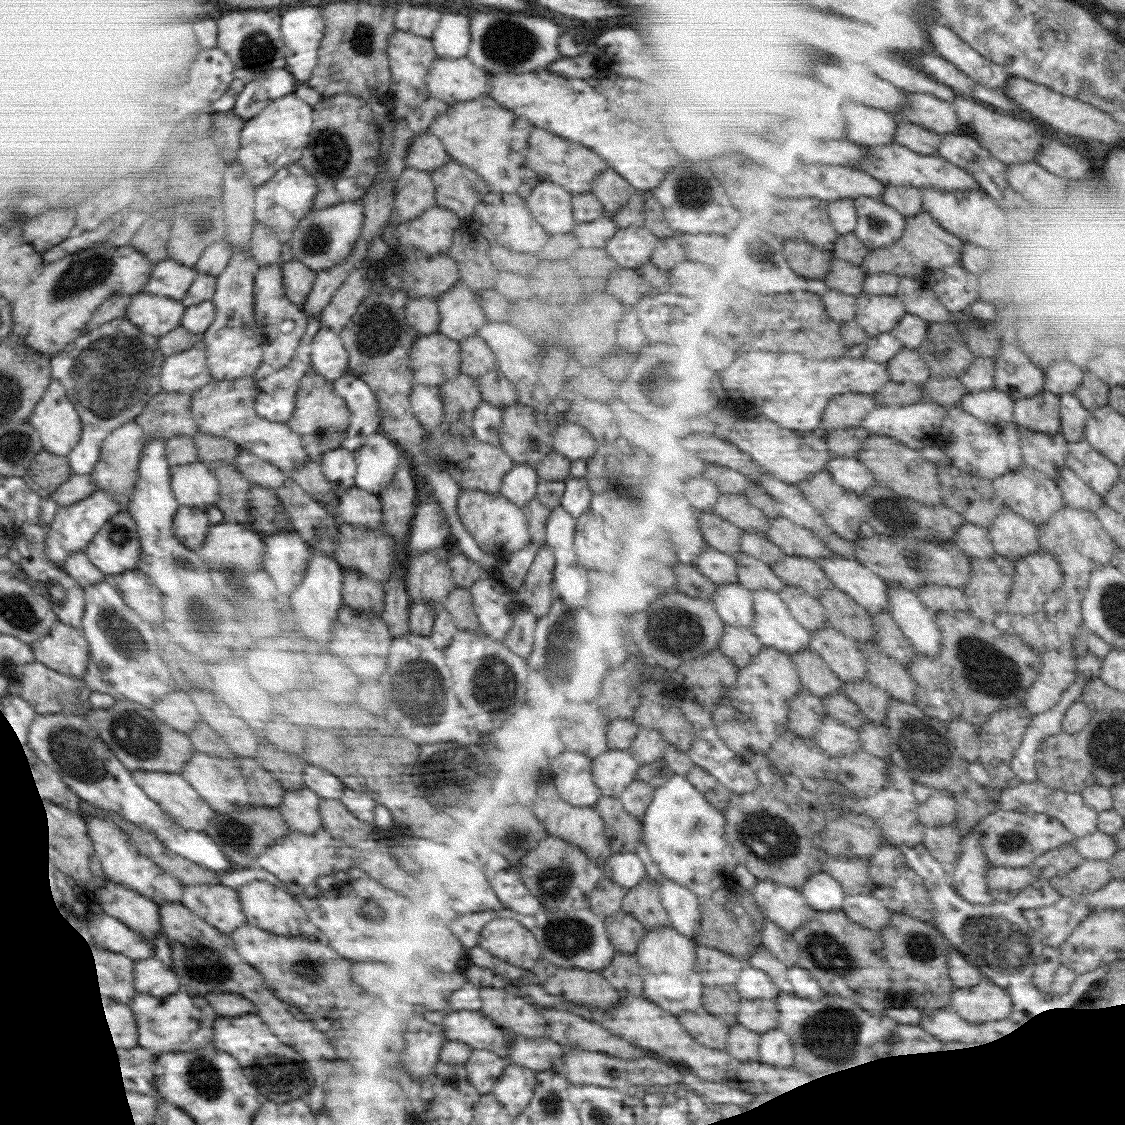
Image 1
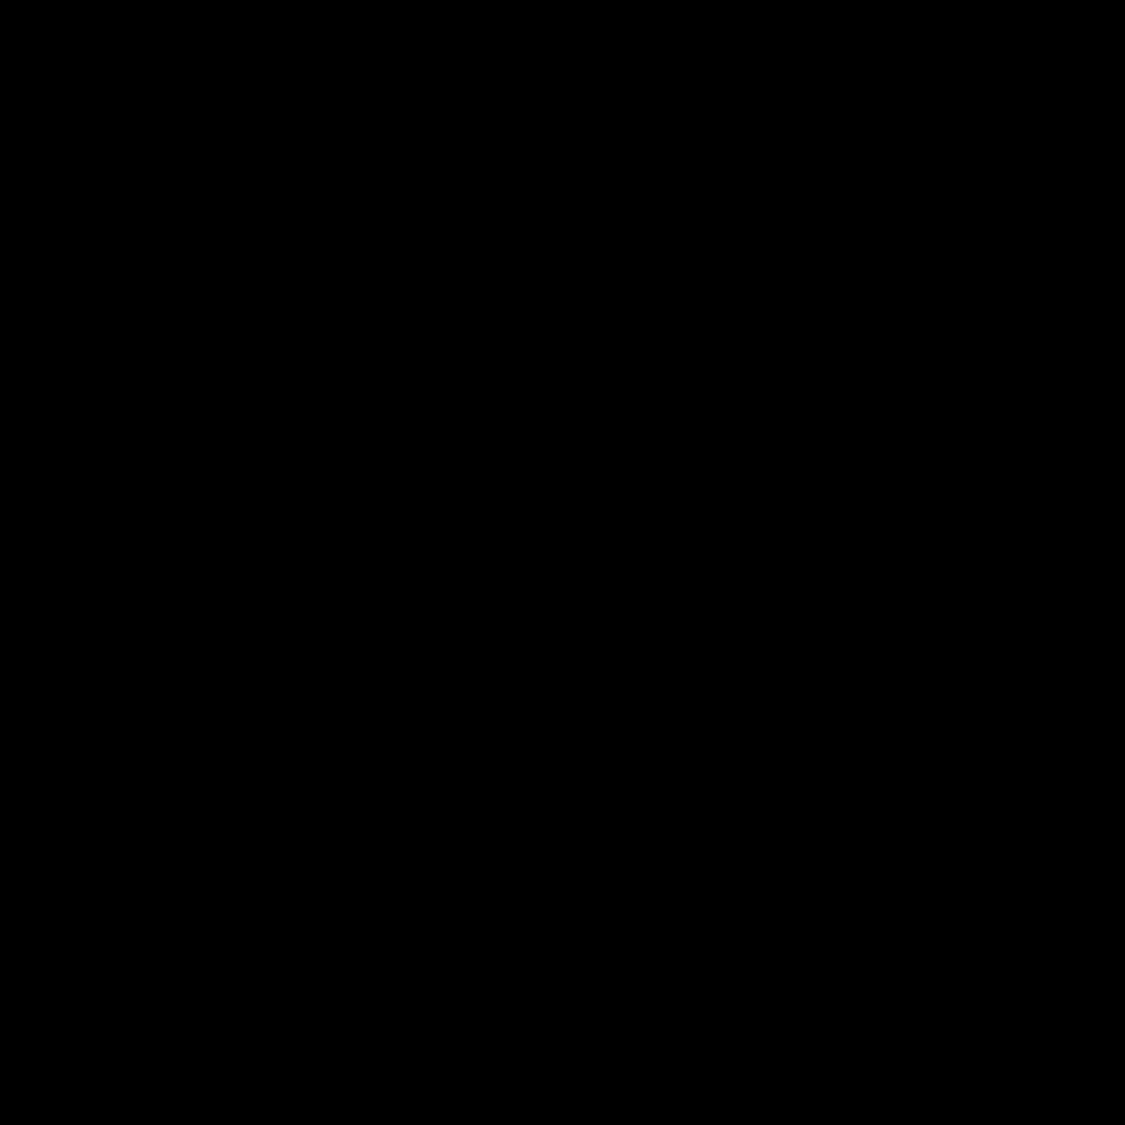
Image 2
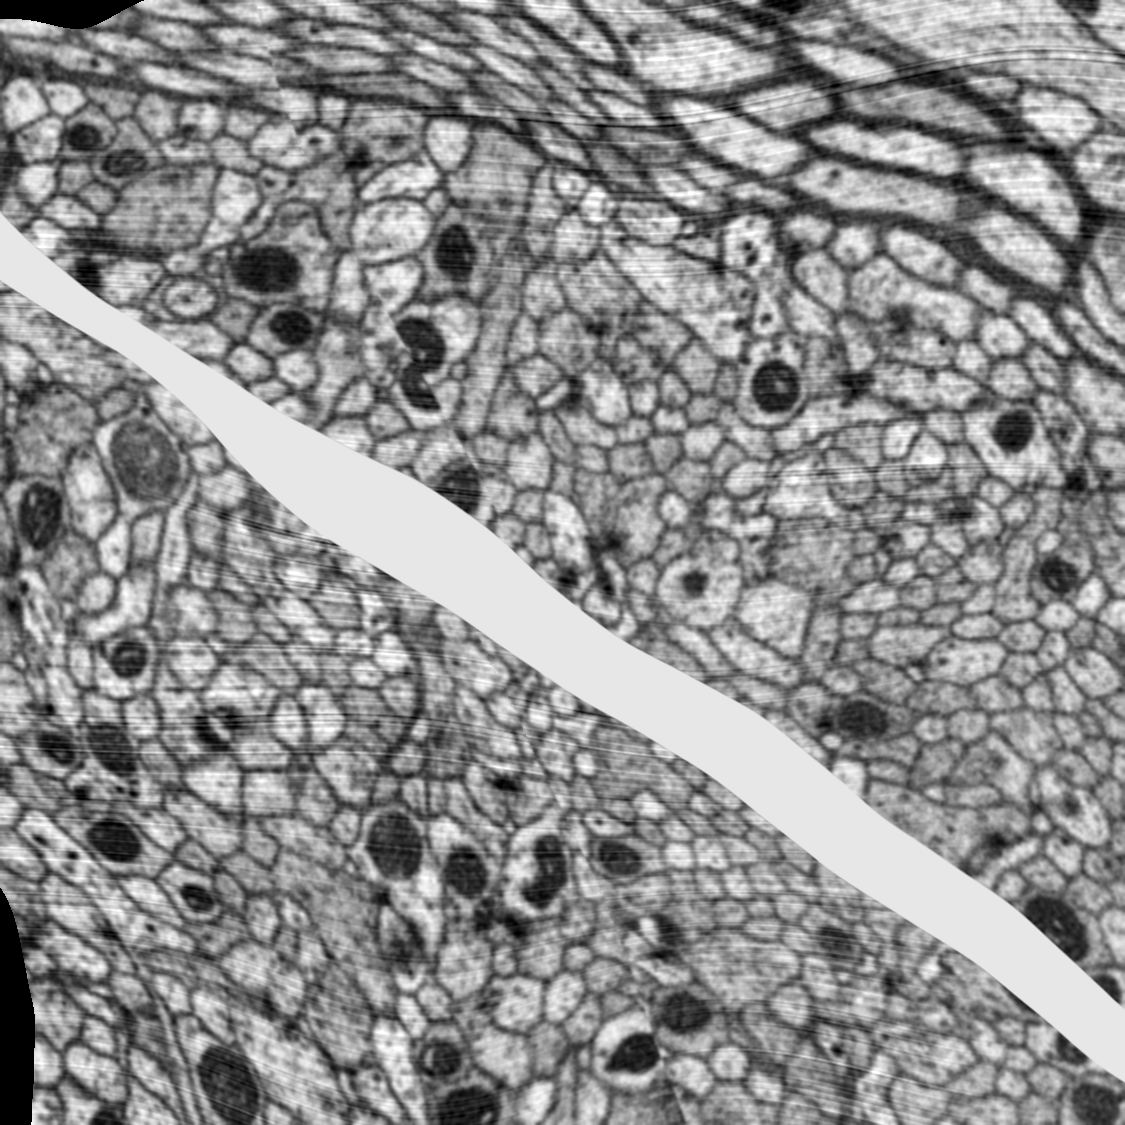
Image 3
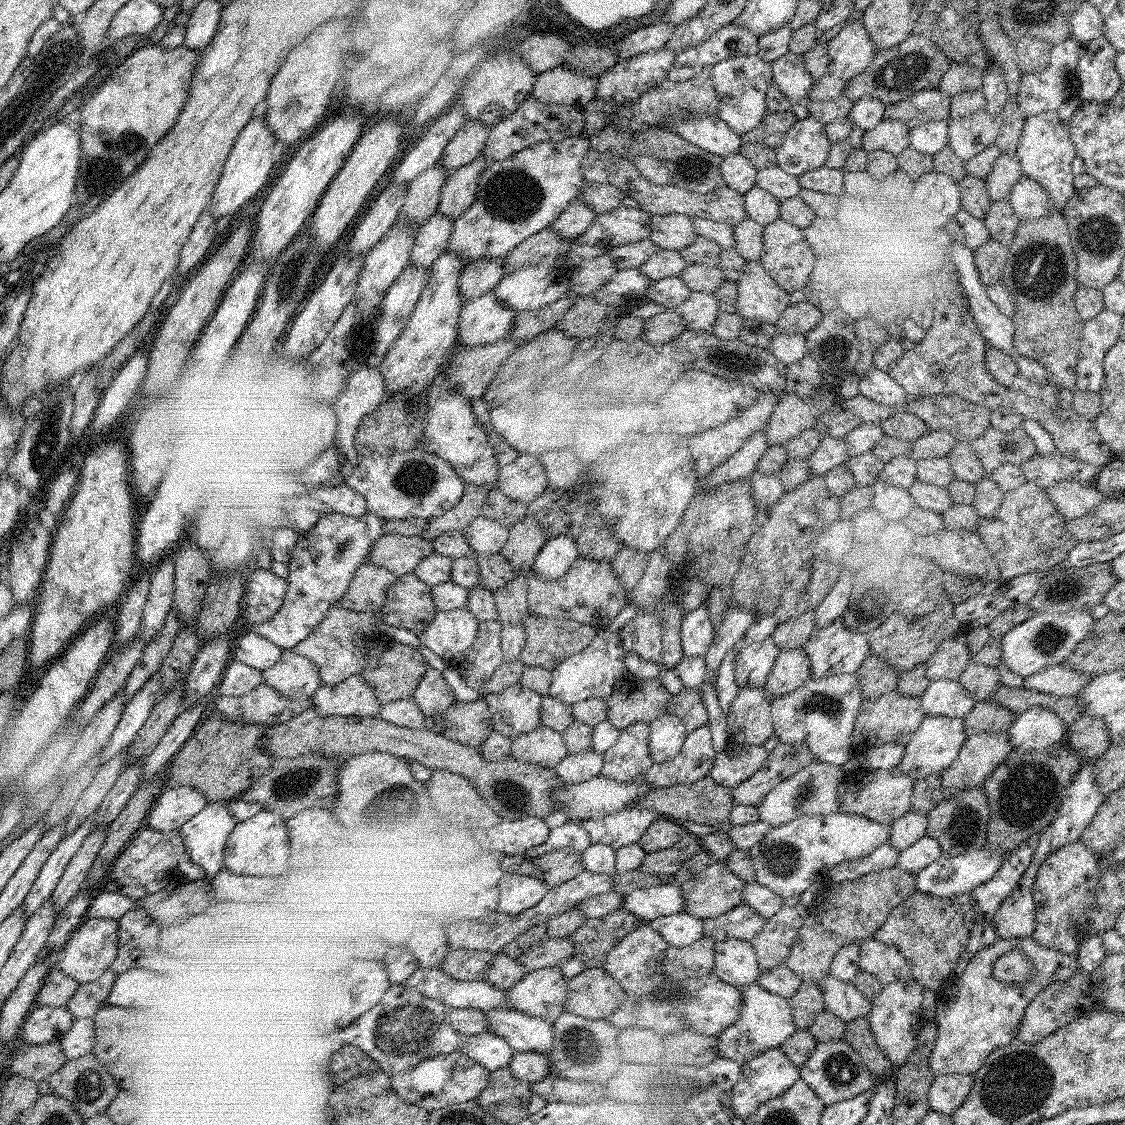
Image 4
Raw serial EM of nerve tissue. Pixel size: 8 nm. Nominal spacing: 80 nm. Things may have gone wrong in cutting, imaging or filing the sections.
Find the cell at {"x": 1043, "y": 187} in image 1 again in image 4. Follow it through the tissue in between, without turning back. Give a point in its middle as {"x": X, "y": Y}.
{"x": 564, "y": 86}

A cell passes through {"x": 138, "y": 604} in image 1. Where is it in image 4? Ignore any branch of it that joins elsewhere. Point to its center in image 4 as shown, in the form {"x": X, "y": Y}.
{"x": 641, "y": 1047}

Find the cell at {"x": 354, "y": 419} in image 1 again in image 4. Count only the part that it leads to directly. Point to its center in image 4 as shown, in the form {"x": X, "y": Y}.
{"x": 571, "y": 835}

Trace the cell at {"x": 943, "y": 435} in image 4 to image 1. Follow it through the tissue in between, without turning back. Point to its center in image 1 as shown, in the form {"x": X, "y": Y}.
{"x": 891, "y": 677}

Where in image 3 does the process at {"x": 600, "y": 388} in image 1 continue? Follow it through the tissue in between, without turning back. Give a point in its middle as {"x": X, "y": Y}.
{"x": 643, "y": 575}

